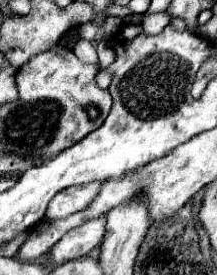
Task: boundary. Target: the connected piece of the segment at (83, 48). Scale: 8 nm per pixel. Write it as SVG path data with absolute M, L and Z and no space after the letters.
M79 39L73 47L73 53L77 53L77 57L85 63L97 63L97 53L95 53L95 45L87 39Z

